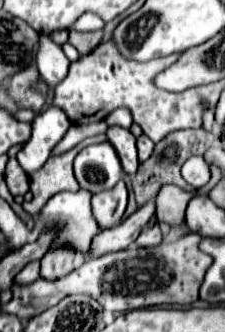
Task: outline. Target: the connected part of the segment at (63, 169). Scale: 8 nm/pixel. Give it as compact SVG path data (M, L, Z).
M94 139L80 143L80 147L68 151L60 157L50 157L40 171L30 175L30 191L34 193L34 199L30 203L22 203L26 213L34 213L34 215L40 213L44 203L60 191L78 191L80 189L76 179L72 177L72 161L78 155L78 151L82 151L88 143L94 143Z

